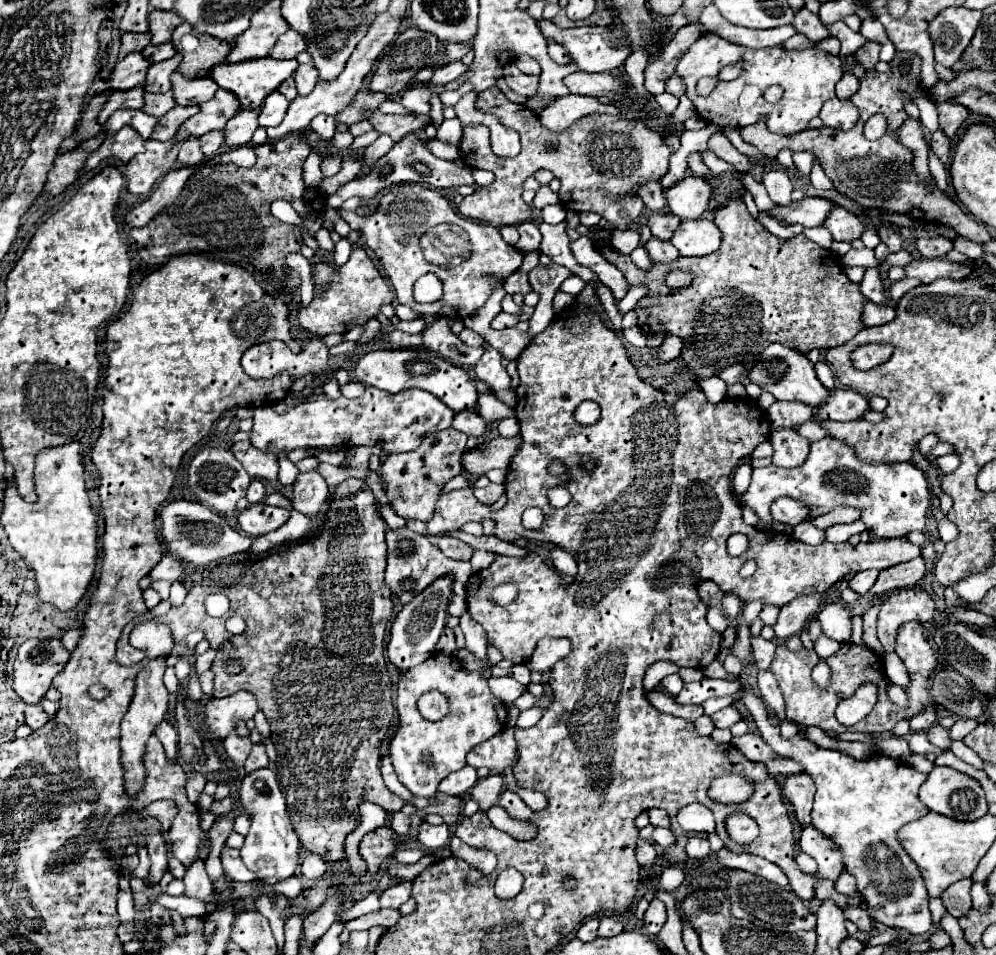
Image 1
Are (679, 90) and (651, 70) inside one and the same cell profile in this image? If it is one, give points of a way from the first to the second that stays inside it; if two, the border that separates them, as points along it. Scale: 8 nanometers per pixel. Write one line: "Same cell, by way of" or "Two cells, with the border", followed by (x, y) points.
Two cells, with the border (665, 91), (666, 80), (668, 80), (670, 76), (673, 76), (674, 72)

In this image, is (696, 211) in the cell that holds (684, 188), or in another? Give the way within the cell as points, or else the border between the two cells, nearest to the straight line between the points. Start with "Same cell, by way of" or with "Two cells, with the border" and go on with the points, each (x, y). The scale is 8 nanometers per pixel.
Same cell, by way of (692, 200)

